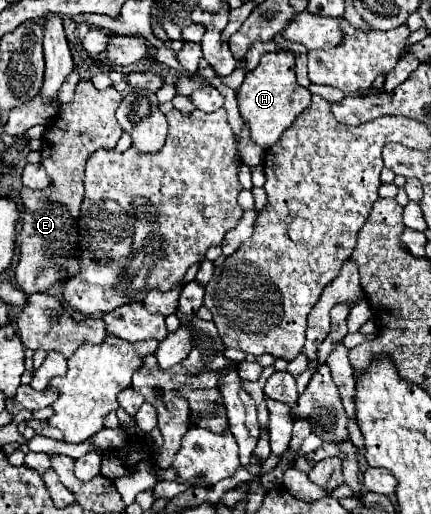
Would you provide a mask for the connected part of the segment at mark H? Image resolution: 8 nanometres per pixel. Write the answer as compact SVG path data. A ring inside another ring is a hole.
M292 51L264 53L256 69L246 73L244 83L236 91L240 117L248 125L250 139L262 149L270 149L276 141L280 141L284 129L288 129L292 121L310 105L310 97L310 91L296 83Z

